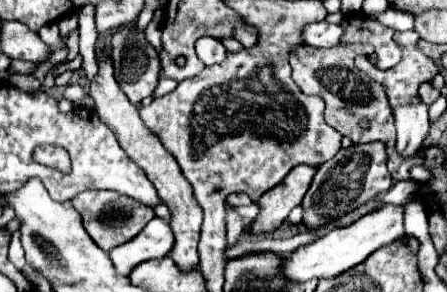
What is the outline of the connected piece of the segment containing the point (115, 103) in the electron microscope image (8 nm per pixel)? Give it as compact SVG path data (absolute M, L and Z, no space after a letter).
M98 39L94 45L96 51L96 59L98 59L98 75L90 81L90 91L88 95L94 99L94 111L98 113L100 121L106 123L120 147L144 169L144 173L148 175L148 179L154 183L158 195L170 205L172 211L172 231L176 235L176 243L174 249L170 251L170 257L176 259L176 263L180 263L180 267L192 267L192 263L198 263L198 241L200 241L200 225L202 225L202 207L198 205L198 201L192 195L192 187L188 183L188 179L182 175L176 159L172 157L170 151L164 149L164 145L160 143L160 139L156 137L156 133L152 133L140 119L138 115L138 107L132 105L128 101L128 97L120 91L116 79L114 79L114 69L112 69L112 59L106 51L106 41Z

